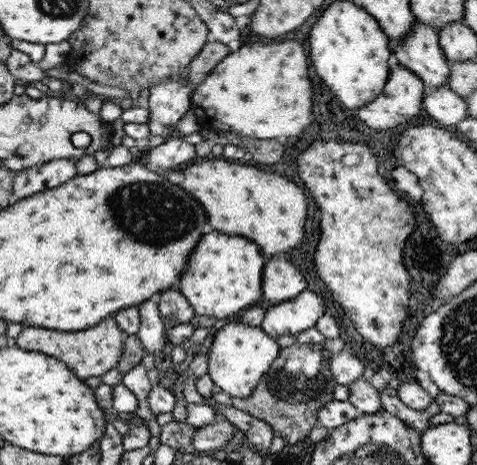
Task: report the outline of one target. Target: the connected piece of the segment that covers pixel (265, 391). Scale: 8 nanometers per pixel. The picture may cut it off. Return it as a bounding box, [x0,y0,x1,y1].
[230,342,339,445]

